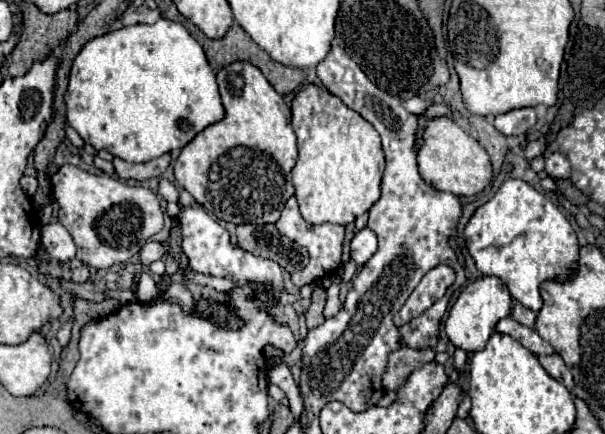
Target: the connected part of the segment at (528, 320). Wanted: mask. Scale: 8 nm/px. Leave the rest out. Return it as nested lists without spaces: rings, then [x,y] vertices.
[[[516,304],[514,308],[512,308],[512,314],[510,314],[516,322],[520,322],[520,324],[524,324],[524,326],[528,326],[528,328],[532,328],[534,326],[534,320],[536,320],[536,314],[530,310],[530,308],[526,308],[526,306],[522,306],[522,304]]]

